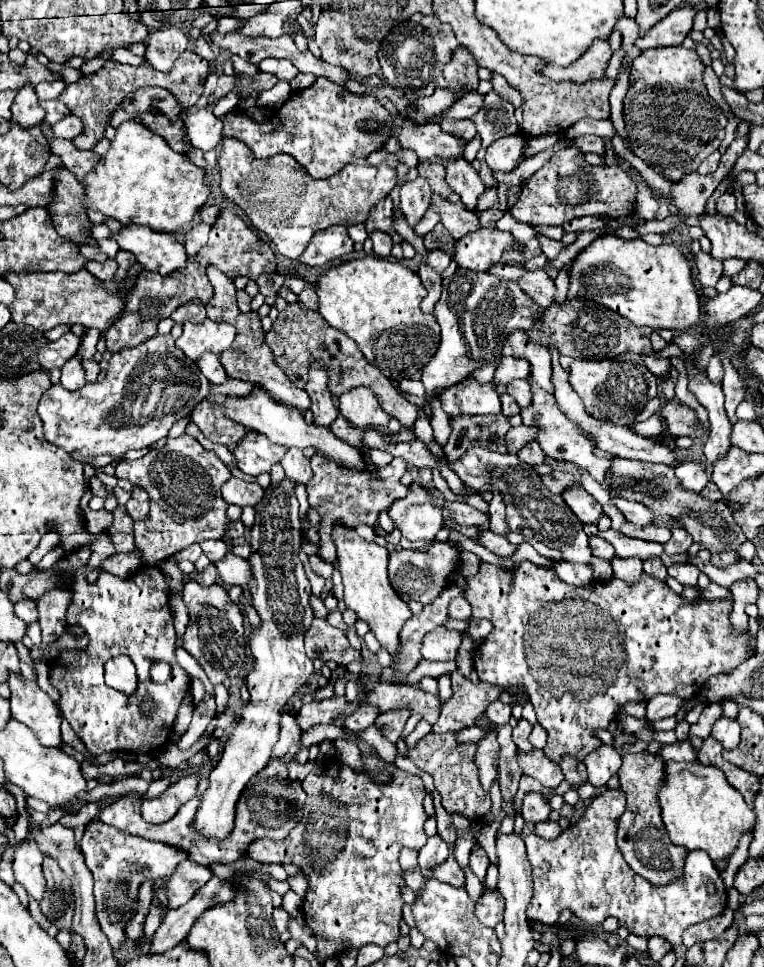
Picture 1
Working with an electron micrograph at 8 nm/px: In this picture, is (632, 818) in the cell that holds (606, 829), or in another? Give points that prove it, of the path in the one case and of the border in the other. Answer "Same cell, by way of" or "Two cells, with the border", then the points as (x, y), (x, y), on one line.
Two cells, with the border (621, 789), (625, 792), (627, 804), (622, 817), (618, 820), (618, 848), (622, 851), (624, 860), (634, 869), (636, 874), (640, 875)

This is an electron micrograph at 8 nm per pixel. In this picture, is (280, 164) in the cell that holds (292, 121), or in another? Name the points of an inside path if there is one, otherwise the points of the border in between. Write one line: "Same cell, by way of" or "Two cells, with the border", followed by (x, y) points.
Two cells, with the border (262, 159), (271, 158), (276, 154), (284, 153), (293, 156), (293, 159), (296, 159), (297, 163), (300, 163), (301, 165)

